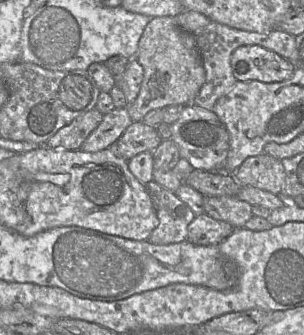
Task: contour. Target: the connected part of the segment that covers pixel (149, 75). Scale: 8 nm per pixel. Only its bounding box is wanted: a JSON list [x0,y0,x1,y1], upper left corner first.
[127,16,206,122]

